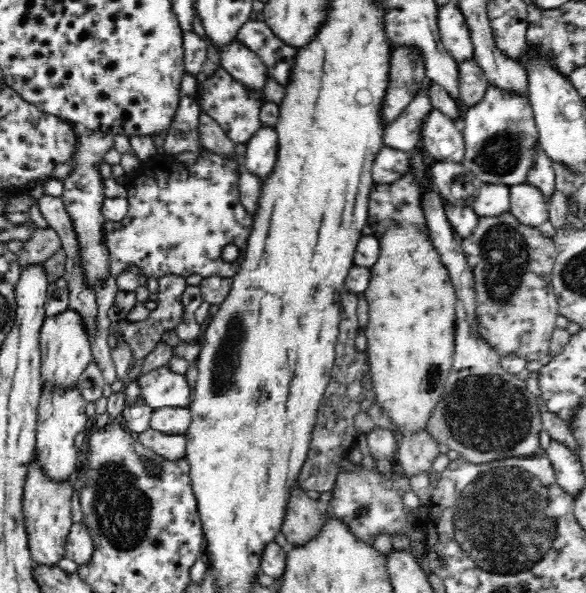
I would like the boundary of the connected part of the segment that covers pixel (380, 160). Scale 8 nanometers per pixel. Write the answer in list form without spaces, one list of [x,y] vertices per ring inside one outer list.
[[[385,144],[381,147],[372,165],[372,179],[377,184],[391,184],[410,168],[414,152],[399,151]]]

